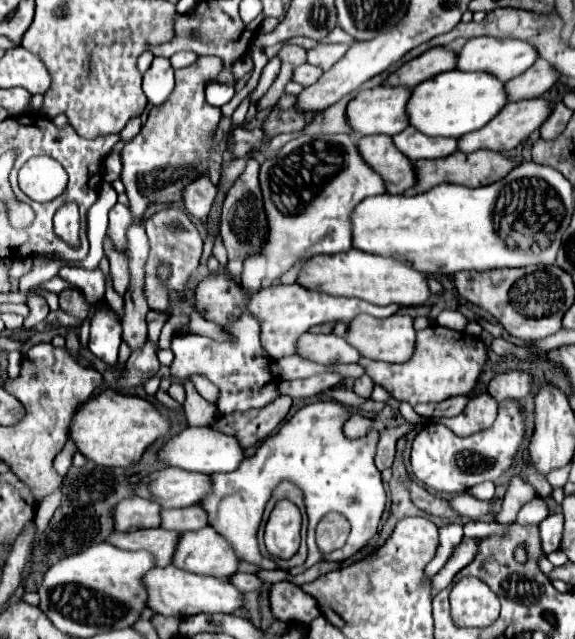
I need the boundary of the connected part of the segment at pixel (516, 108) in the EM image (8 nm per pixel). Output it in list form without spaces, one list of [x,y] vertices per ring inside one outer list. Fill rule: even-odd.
[[[529,98],[529,100],[519,100],[519,102],[509,102],[485,128],[477,132],[469,132],[469,136],[459,138],[459,150],[461,152],[475,152],[481,148],[495,150],[495,152],[507,152],[517,148],[525,138],[529,138],[533,132],[541,128],[541,124],[551,116],[553,112],[553,102],[547,98]]]

